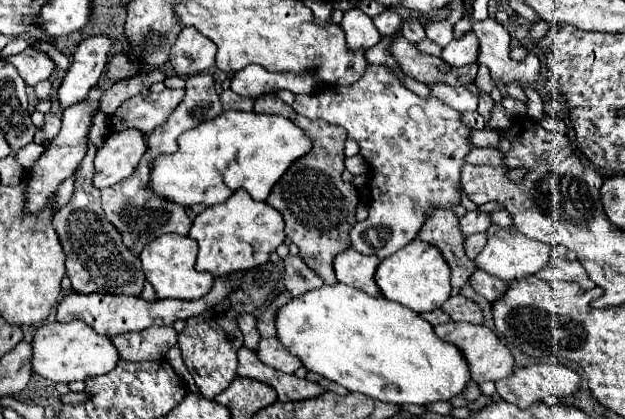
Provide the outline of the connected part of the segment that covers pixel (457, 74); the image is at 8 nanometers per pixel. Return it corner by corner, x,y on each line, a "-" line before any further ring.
401,35
391,45
393,57
399,61
401,69
421,81
421,83
447,83
447,85
467,85
477,75
479,65
471,63
467,67
447,67
441,57
423,55
415,45
407,43

